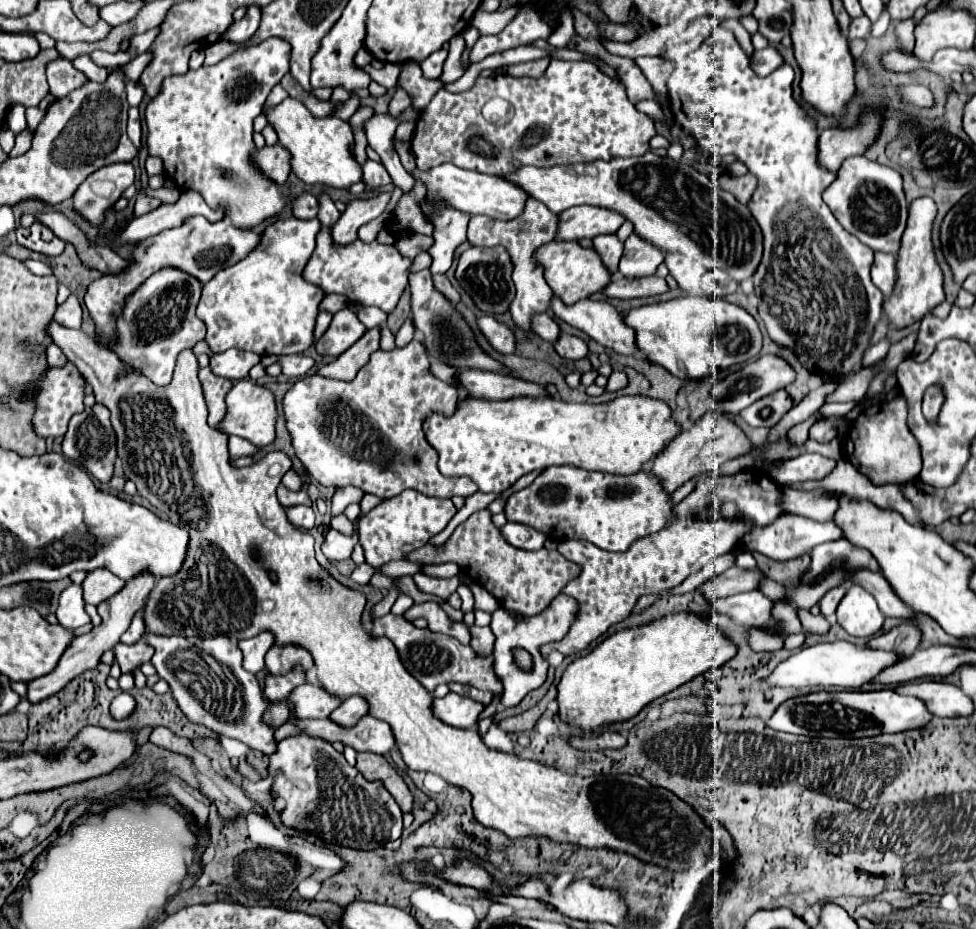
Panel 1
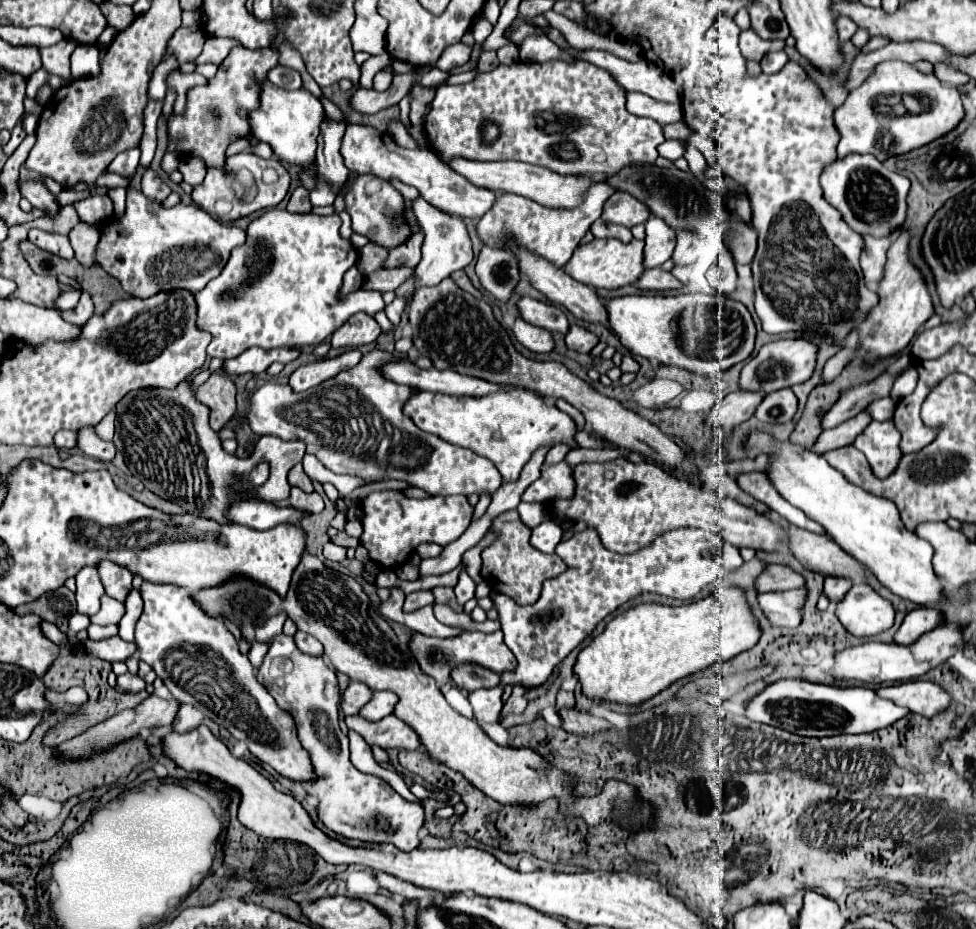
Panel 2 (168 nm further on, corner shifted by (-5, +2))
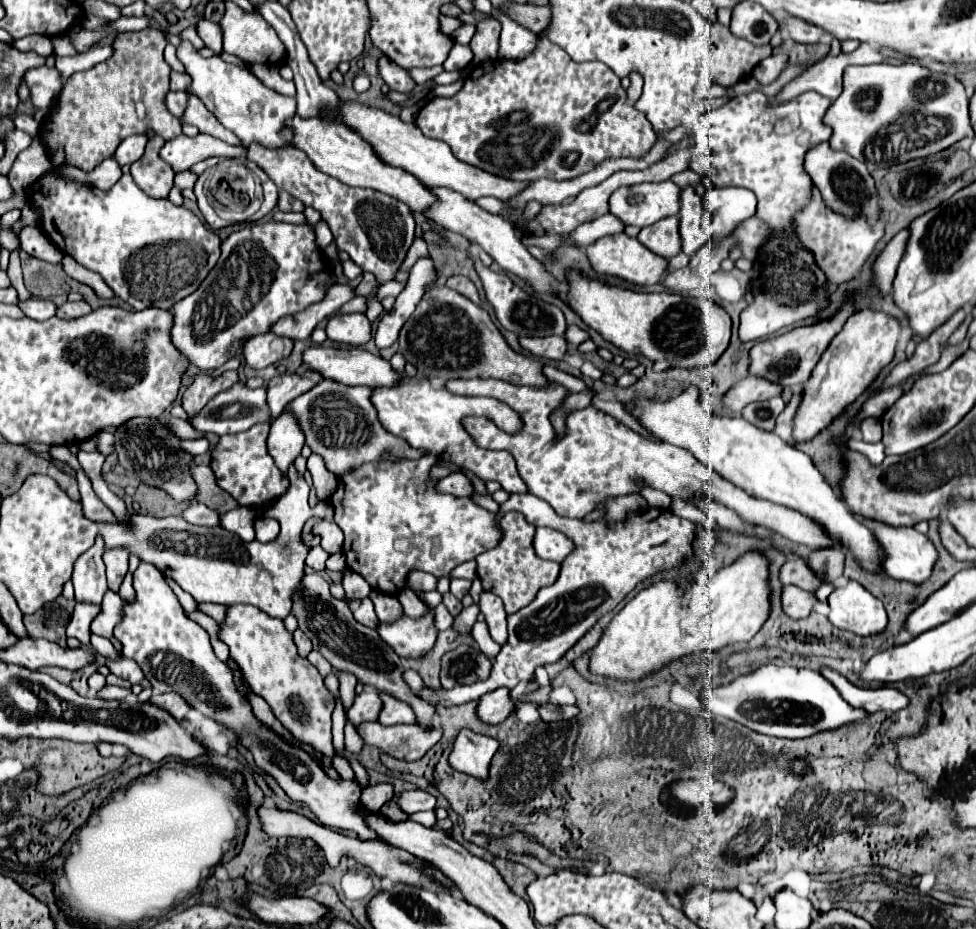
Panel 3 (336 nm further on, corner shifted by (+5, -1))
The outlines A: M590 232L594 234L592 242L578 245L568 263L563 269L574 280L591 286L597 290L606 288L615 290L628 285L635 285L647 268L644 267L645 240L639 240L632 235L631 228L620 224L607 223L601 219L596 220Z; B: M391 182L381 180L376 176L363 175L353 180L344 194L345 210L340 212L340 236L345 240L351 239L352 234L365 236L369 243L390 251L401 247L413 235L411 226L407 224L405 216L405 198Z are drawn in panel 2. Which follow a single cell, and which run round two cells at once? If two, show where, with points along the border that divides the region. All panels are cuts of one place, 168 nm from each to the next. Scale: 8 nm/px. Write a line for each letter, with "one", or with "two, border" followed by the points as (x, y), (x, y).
A: two, border (634, 238), (629, 241), (622, 241), (616, 237), (595, 239)
B: two, border (345, 209), (351, 219), (350, 224), (353, 233)

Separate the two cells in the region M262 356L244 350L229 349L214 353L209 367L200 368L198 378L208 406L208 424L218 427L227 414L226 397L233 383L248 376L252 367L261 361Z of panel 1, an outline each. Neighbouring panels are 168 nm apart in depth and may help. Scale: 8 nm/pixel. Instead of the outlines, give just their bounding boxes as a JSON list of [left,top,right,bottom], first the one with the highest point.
[[210,349,262,383],[198,367,233,427]]

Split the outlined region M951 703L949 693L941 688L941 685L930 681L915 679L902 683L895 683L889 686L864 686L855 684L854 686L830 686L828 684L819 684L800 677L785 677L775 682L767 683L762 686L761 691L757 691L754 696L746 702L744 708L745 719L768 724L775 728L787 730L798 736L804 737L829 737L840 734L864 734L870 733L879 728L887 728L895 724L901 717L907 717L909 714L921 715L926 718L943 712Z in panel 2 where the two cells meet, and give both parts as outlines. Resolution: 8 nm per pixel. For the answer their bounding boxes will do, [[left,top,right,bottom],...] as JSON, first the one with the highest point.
[[744,677,910,737],[874,679,951,718]]

